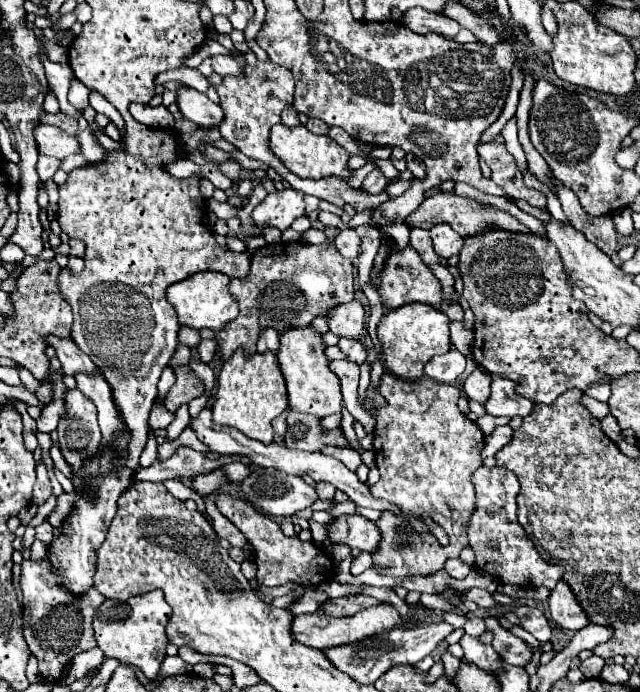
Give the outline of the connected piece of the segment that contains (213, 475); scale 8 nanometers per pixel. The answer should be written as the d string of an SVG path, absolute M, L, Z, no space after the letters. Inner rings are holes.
M217 468L217 470L209 472L209 474L201 474L201 476L197 476L195 482L193 482L195 490L197 490L199 494L203 494L203 496L209 496L211 492L223 488L225 484L229 484L229 478L225 476L225 472L223 472L221 468Z

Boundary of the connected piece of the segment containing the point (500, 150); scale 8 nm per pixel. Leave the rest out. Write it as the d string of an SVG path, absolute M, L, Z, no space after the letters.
M497 134L491 142L479 142L477 152L491 168L493 182L499 184L505 192L509 192L509 196L513 196L515 200L525 200L535 208L545 208L545 202L547 202L545 194L525 186L523 172L517 166L515 158L507 152L505 140L501 134Z

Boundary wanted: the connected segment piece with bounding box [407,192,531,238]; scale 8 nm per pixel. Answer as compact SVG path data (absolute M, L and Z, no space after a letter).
M441 192L441 194L425 198L423 204L407 218L407 222L411 226L423 228L423 230L431 230L433 226L445 222L461 238L475 236L475 234L481 234L481 232L487 232L487 230L505 230L505 232L517 232L517 234L531 234L531 230L527 226L523 226L517 218L513 218L509 212L503 212L503 210L491 206L491 204L485 204L485 202L479 202L479 200L473 200L473 198L457 196L455 192Z

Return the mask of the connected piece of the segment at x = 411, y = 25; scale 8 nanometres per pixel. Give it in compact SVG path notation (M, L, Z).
M411 8L409 12L405 12L403 22L409 30L413 30L417 34L435 32L435 34L441 34L455 42L477 42L477 38L467 28L461 28L459 22L455 22L443 14L427 12L423 8Z

